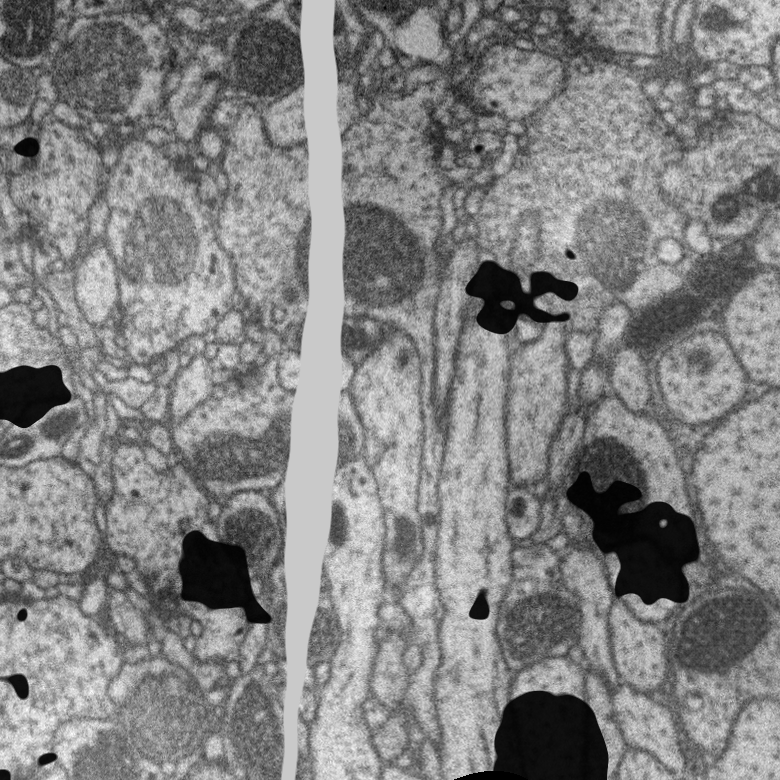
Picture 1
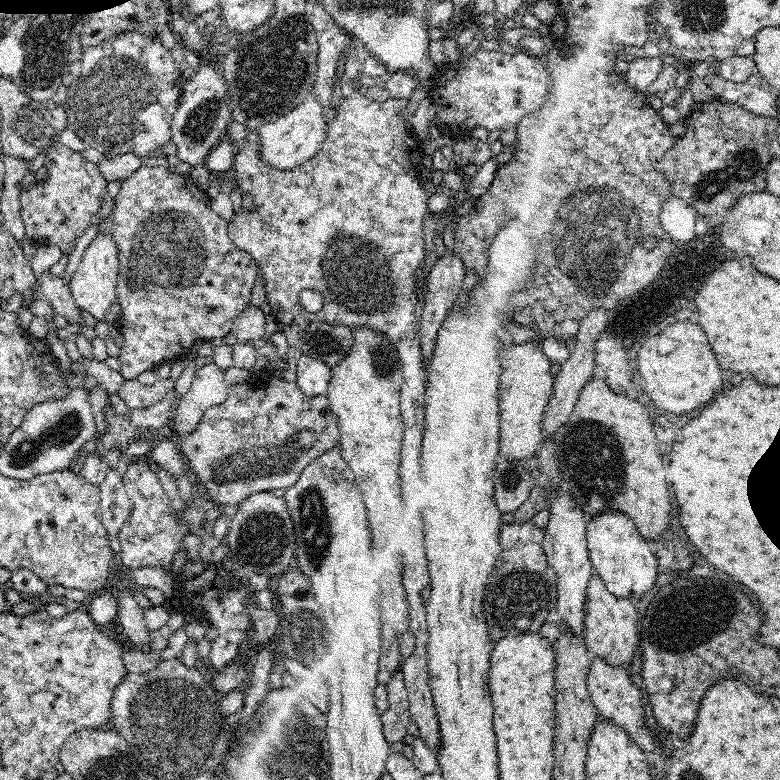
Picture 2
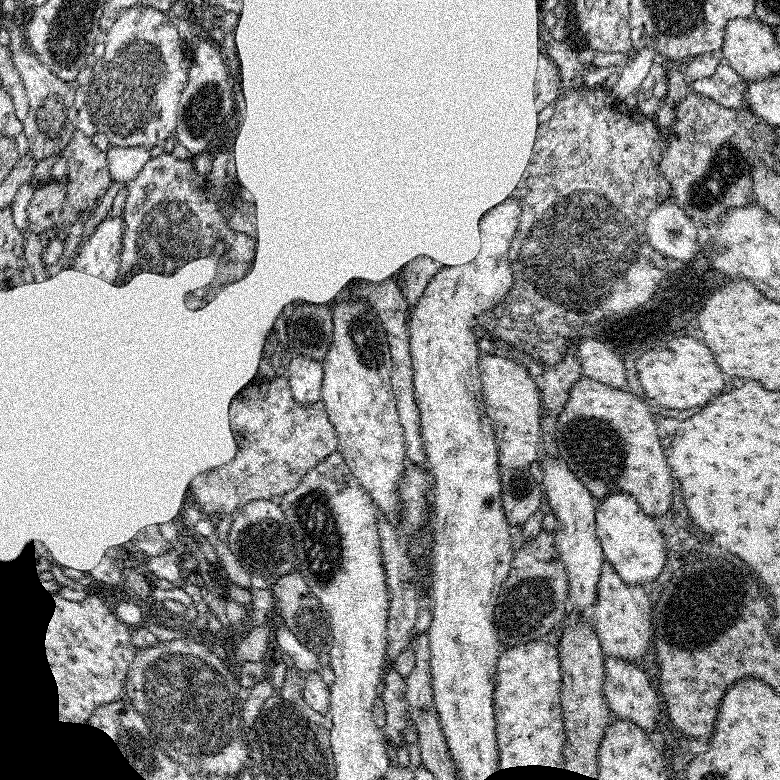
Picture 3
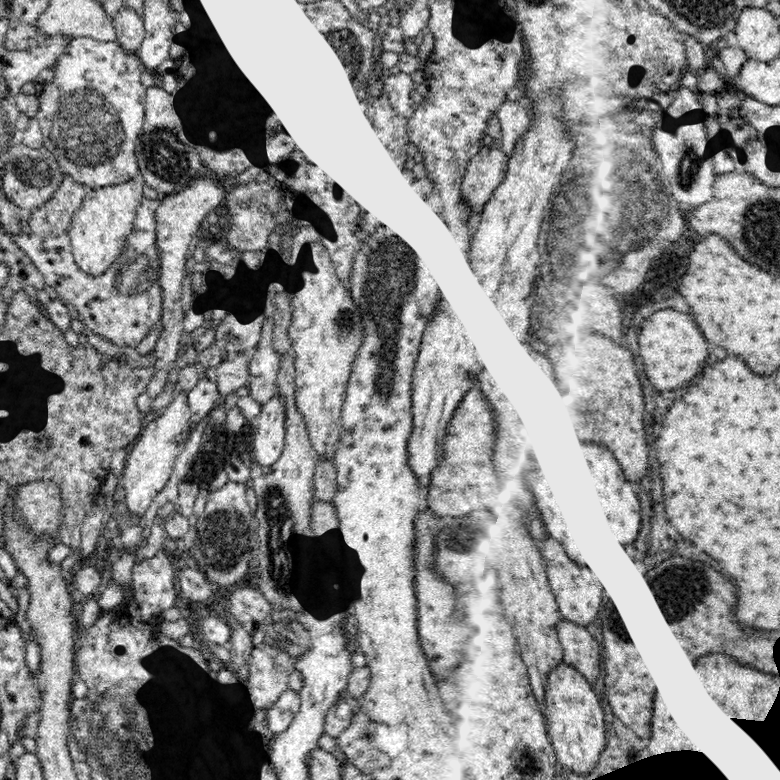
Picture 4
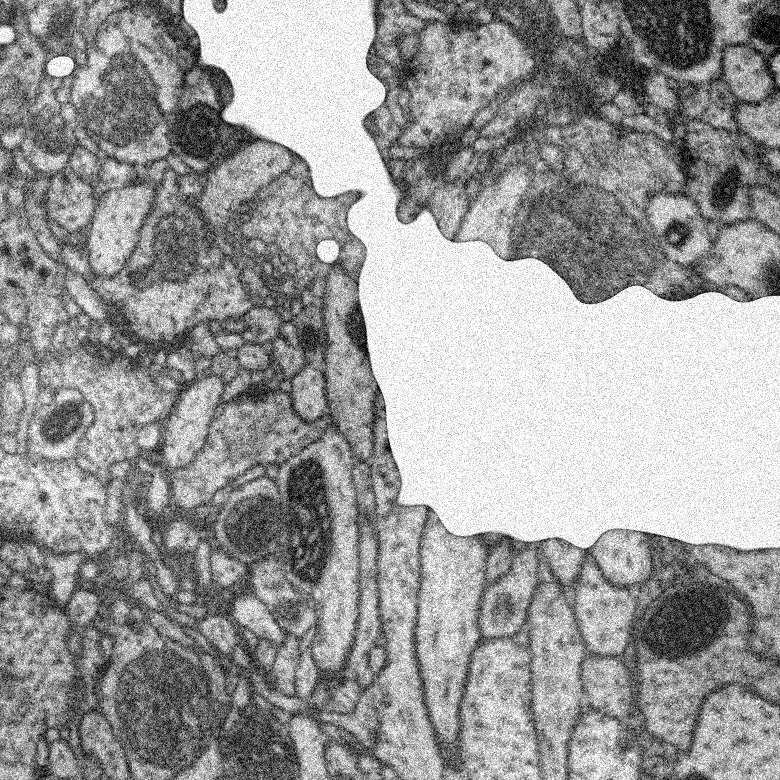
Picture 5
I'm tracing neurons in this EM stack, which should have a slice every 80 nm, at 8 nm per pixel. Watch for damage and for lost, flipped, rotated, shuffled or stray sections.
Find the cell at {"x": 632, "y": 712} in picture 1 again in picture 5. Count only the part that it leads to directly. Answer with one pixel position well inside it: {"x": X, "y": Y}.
{"x": 609, "y": 685}

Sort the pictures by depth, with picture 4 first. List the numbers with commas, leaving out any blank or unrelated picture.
4, 5, 3, 2, 1

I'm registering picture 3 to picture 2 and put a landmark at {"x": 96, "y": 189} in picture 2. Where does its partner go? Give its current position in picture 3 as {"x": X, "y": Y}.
{"x": 107, "y": 181}

